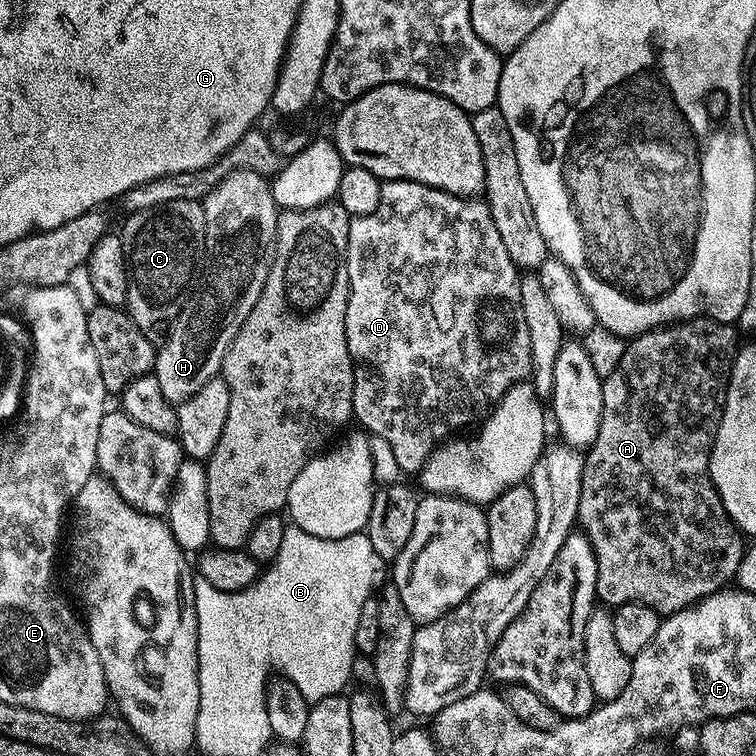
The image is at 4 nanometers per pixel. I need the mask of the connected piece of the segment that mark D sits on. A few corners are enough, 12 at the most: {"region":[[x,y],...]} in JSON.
{"region":[[483,199],[348,221],[353,417],[419,473],[532,375]]}

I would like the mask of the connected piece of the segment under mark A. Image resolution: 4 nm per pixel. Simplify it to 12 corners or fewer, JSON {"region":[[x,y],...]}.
{"region":[[737,329],[631,337],[579,531],[601,605],[688,608],[746,540],[710,458]]}

